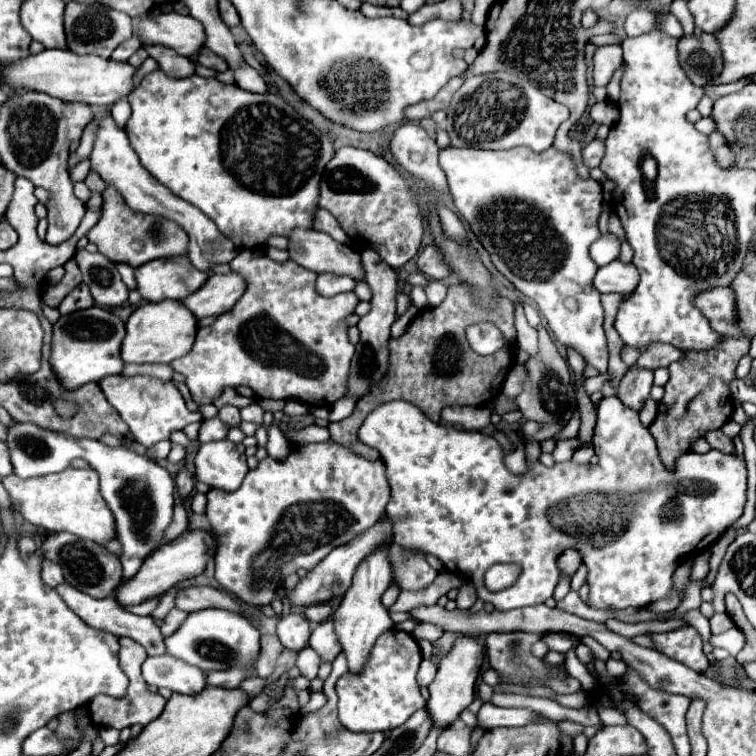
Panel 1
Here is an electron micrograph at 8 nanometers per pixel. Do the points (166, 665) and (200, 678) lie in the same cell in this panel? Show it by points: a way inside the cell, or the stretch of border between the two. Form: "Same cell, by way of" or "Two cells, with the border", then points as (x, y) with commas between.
Same cell, by way of (183, 673)

